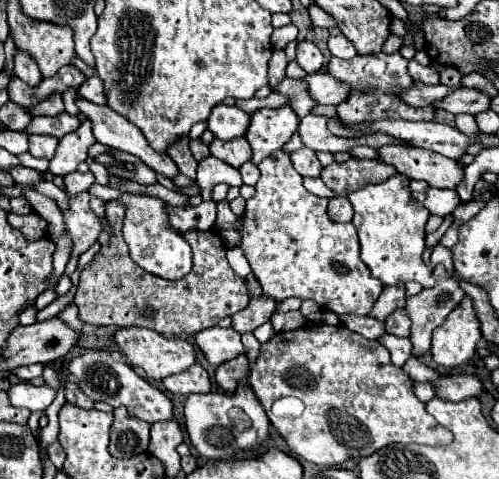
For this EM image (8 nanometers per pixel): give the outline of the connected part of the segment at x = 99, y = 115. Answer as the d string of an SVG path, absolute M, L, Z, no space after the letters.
M81 96L75 98L75 104L79 106L79 112L93 124L93 134L95 134L97 142L101 142L101 144L105 144L105 146L113 146L113 148L125 150L125 152L129 152L129 154L133 154L133 156L137 156L137 158L141 158L151 170L155 170L155 172L159 172L159 174L163 174L163 176L167 176L167 178L171 178L171 180L179 174L177 164L175 164L167 154L165 154L165 156L159 156L159 152L153 152L153 150L149 148L147 140L141 136L141 130L133 128L133 124L129 124L123 116L117 116L117 112L113 112L109 106L101 106L101 104L89 102L89 100L81 98Z

